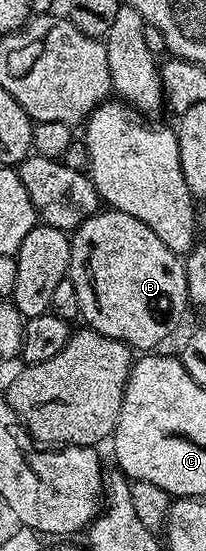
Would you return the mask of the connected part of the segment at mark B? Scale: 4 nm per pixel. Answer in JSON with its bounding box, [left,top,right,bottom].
[69,208,189,352]

